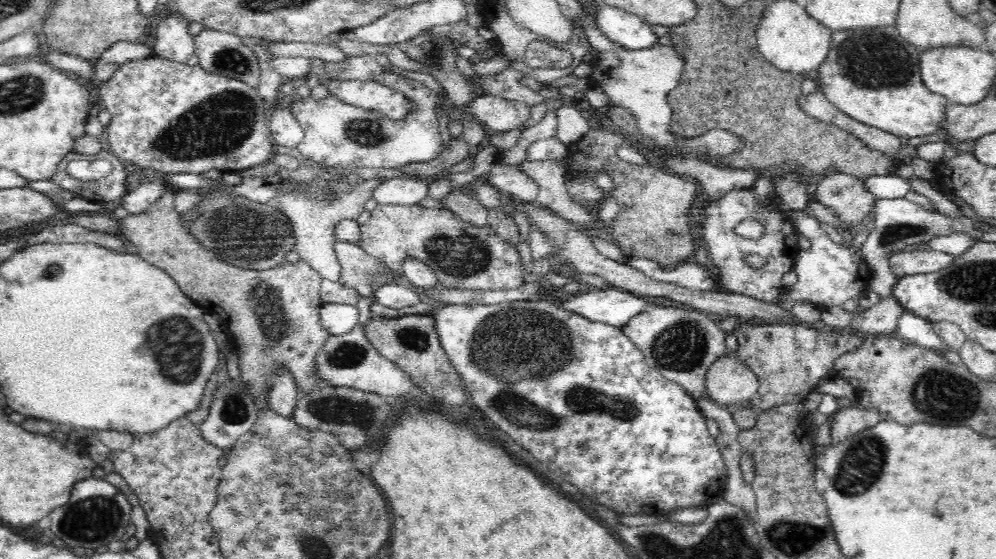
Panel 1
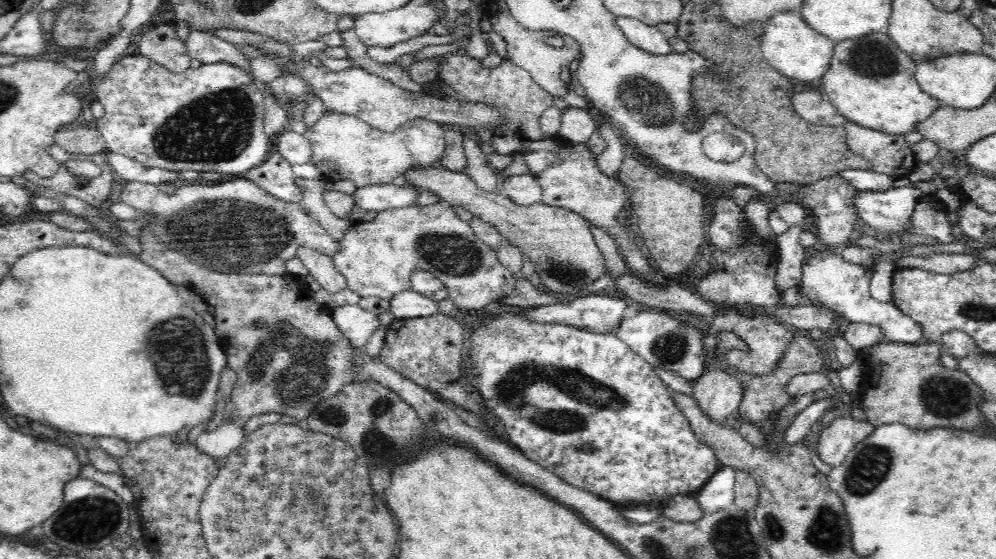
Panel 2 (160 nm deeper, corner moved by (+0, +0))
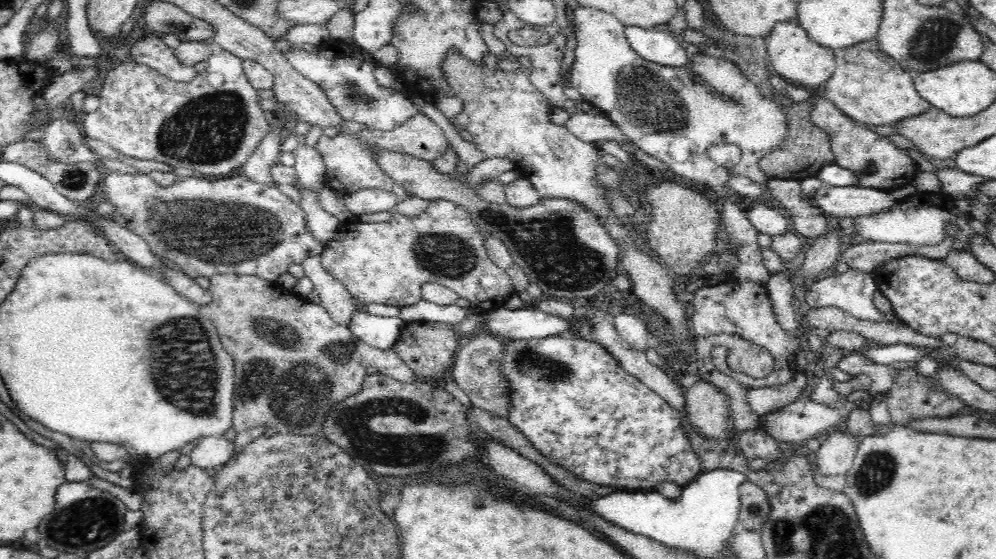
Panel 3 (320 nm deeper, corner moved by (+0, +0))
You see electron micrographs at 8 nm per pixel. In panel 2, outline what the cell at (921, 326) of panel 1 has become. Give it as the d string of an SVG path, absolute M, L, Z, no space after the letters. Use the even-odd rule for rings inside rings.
M824 251L803 264L802 280L798 288L808 296L812 305L825 306L845 316L850 323L876 325L885 334L883 342L919 344L922 329L916 321L906 316L895 304L881 303L872 298L870 292L873 269L868 266L844 261L840 255Z

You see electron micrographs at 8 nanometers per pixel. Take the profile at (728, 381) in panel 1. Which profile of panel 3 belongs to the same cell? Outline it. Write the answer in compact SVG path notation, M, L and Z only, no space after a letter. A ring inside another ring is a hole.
M699 380L684 391L683 428L686 436L692 433L704 439L720 439L728 426L728 398L708 381Z

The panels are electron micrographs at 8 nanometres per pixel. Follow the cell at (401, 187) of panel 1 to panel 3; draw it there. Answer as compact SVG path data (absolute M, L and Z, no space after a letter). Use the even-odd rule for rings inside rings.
M367 188L344 194L343 197L346 209L357 216L393 210L398 205L398 198L392 191Z

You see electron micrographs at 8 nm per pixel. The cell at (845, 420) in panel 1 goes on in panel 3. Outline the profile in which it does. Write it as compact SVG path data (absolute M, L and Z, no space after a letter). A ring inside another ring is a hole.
M838 430L831 434L815 452L816 474L822 477L846 476L858 447L856 437L848 431Z

